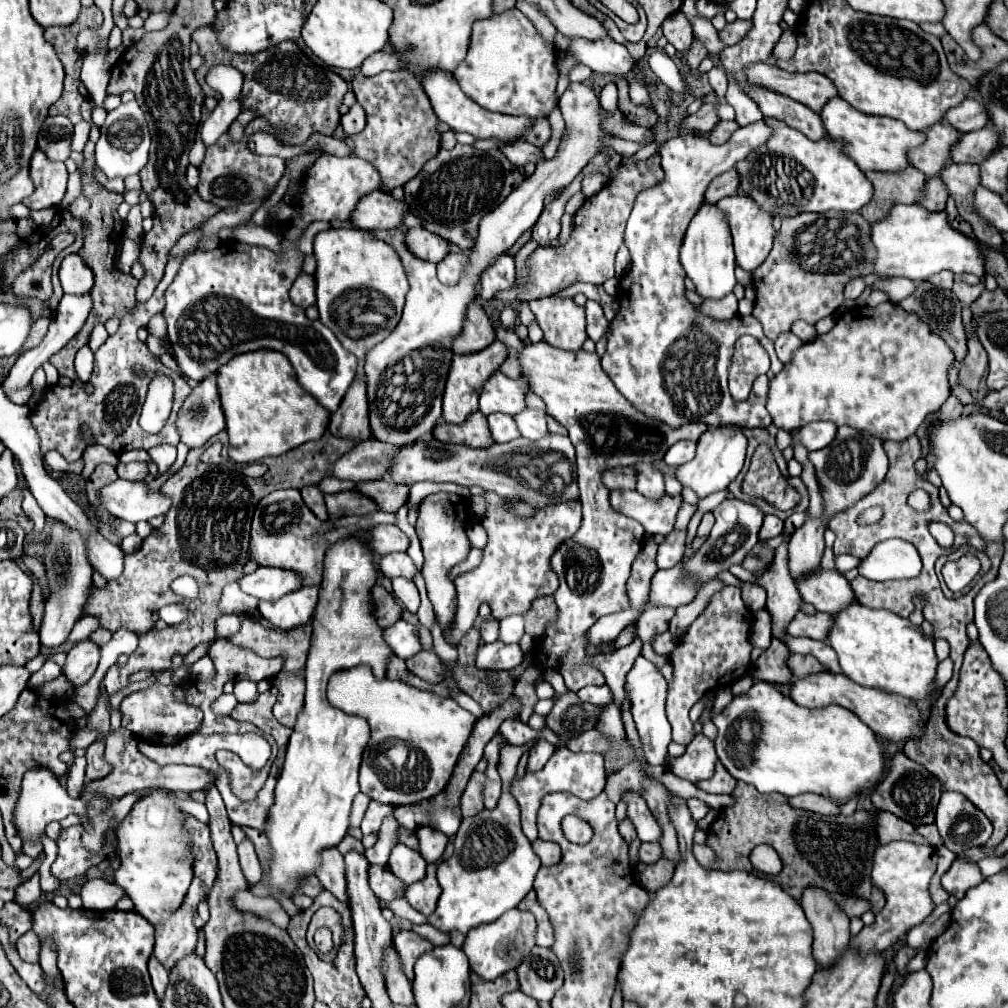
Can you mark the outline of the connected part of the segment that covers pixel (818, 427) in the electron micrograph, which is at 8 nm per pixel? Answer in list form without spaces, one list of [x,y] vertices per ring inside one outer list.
[[[817,421],[817,423],[807,423],[805,427],[801,427],[795,435],[793,435],[793,445],[799,443],[803,445],[807,451],[817,451],[827,447],[833,437],[835,437],[837,427],[833,427],[833,423],[825,423],[825,421]]]

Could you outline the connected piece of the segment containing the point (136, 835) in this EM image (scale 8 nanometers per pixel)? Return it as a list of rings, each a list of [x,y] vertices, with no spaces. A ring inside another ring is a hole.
[[[151,791],[143,795],[117,829],[119,867],[115,883],[131,897],[135,911],[149,923],[165,923],[177,911],[193,879],[193,841],[185,829],[187,813],[169,797],[169,791]]]

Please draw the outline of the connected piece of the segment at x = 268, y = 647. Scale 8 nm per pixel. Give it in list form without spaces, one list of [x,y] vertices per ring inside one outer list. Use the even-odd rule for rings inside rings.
[[[237,613],[237,617],[241,619],[241,629],[235,635],[227,637],[233,645],[243,649],[249,647],[255,655],[261,655],[265,659],[283,657],[283,671],[289,673],[297,673],[305,665],[313,635],[311,625],[303,625],[297,631],[285,635],[281,631],[275,633],[263,629],[255,619],[245,613]]]

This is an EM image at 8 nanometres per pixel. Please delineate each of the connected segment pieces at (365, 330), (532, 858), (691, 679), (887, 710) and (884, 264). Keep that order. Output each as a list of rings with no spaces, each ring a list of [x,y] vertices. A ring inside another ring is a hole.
[[[327,229],[315,237],[315,287],[319,321],[327,325],[341,345],[359,359],[359,371],[363,367],[365,353],[381,343],[399,323],[409,291],[409,281],[399,253],[363,229]],[[363,311],[385,311],[381,325],[359,323],[355,317]]]
[[[503,791],[495,809],[483,809],[475,817],[465,817],[453,845],[453,857],[437,867],[437,881],[443,893],[437,909],[427,917],[439,931],[467,933],[481,923],[495,921],[505,911],[515,909],[533,889],[533,879],[541,863],[531,849],[531,841],[521,831],[519,807],[509,791]]]
[[[725,587],[715,593],[707,609],[693,621],[685,637],[679,641],[677,651],[673,651],[673,683],[669,685],[667,695],[667,719],[673,727],[673,741],[689,745],[695,737],[693,721],[689,719],[689,709],[701,699],[703,693],[721,687],[733,685],[739,677],[747,673],[751,643],[747,641],[747,631],[751,631],[753,617],[741,599],[739,587]]]
[[[829,671],[821,673],[811,673],[805,679],[793,677],[789,683],[789,697],[803,707],[815,709],[815,707],[825,707],[825,705],[841,705],[849,711],[853,711],[869,729],[873,729],[879,737],[891,739],[891,741],[907,741],[907,739],[917,739],[921,737],[921,713],[917,711],[915,703],[909,707],[909,699],[897,695],[897,693],[885,693],[879,689],[869,689],[853,683],[847,675],[833,675]]]
[[[895,205],[887,217],[871,225],[871,241],[877,251],[873,273],[889,277],[907,277],[911,281],[925,281],[931,275],[949,269],[953,273],[973,273],[981,277],[985,273],[981,263],[981,247],[951,229],[945,211],[931,213],[923,207]]]

